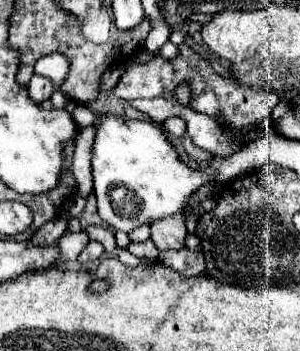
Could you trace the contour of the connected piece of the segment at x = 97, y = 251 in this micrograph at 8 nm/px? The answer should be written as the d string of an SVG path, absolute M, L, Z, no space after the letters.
M89 242L85 248L83 248L83 252L79 254L79 262L83 264L83 262L93 262L93 260L99 260L101 256L103 256L103 246L99 244L99 242Z

